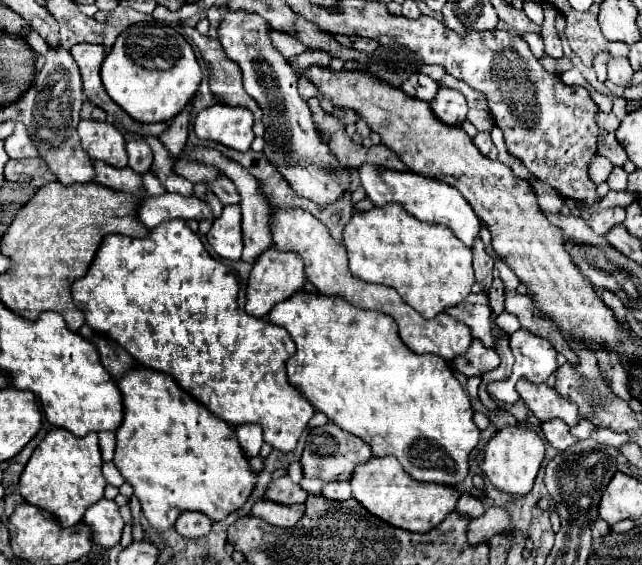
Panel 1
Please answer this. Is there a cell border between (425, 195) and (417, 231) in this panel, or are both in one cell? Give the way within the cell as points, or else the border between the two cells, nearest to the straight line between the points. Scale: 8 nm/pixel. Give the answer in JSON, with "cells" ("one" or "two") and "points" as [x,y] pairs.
{"cells":"two","points":[[375,206],[381,207],[390,203],[400,204],[409,214],[412,214],[421,222],[443,225],[450,228],[459,240],[472,247]]}

